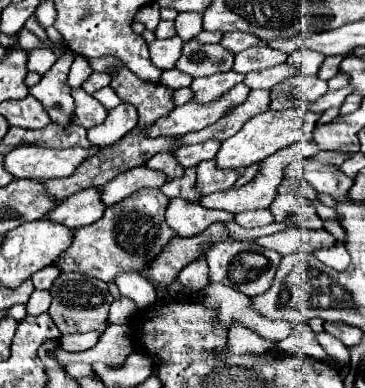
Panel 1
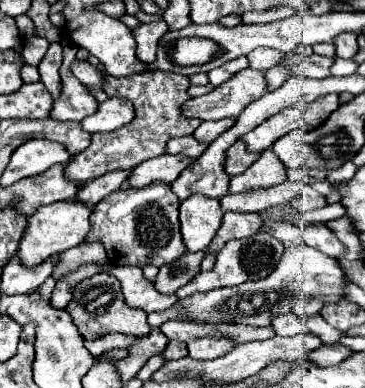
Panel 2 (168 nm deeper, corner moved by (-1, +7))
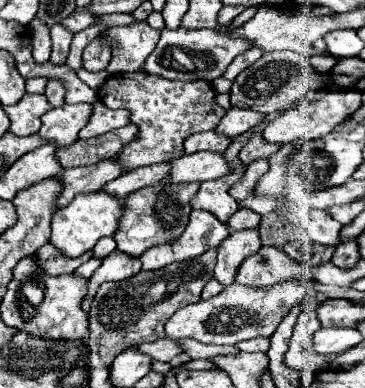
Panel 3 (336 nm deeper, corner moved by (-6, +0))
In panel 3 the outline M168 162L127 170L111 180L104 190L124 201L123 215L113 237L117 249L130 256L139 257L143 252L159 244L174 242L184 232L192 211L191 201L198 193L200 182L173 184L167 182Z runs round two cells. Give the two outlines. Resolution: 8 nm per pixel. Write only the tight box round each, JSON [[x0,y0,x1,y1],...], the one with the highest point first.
[[103,162,170,199],[113,180,200,257]]

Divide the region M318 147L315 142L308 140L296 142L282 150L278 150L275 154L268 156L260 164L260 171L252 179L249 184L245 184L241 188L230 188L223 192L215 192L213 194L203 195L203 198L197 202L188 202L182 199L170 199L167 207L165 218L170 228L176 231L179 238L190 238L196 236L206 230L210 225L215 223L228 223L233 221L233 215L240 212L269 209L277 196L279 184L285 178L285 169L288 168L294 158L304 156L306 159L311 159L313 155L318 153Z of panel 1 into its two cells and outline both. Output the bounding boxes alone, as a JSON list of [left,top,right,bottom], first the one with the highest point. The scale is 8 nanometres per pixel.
[[199,140,318,215],[165,199,233,238]]

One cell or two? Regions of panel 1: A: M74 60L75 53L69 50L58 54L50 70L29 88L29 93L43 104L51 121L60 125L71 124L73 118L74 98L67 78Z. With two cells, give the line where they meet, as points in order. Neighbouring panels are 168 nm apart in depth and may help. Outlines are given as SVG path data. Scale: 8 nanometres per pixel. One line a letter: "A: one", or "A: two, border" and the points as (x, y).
A: one

